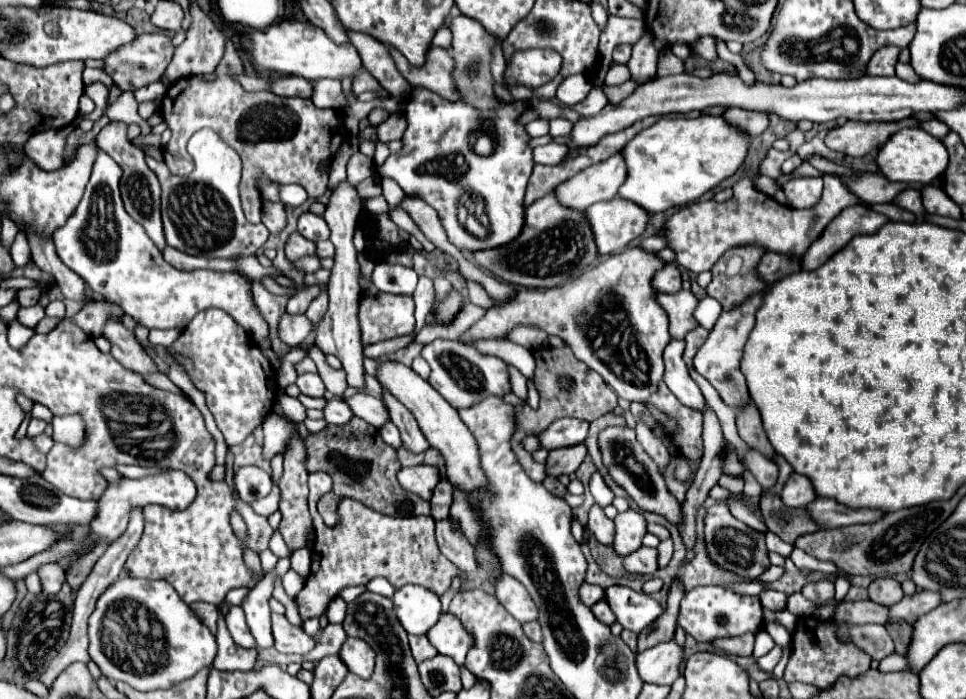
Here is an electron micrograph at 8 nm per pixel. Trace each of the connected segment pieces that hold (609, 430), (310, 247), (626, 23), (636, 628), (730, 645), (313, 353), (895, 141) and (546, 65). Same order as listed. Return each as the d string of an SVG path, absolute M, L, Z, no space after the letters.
M618 425L604 427L598 433L598 447L602 453L602 463L608 469L610 477L616 481L616 485L620 485L634 499L634 503L642 511L650 511L650 513L658 513L666 517L672 525L680 529L680 503L668 491L658 465L652 461L652 457L648 457L648 453L644 453L644 447L636 441L634 429L618 427Z
M292 233L292 235L288 237L288 241L286 241L286 247L284 247L286 257L288 257L290 261L300 259L300 257L304 257L304 255L314 255L314 249L316 249L314 243L308 241L308 239L304 239L300 233Z
M614 15L608 17L606 27L600 33L600 69L596 69L596 77L592 77L594 83L598 85L604 83L604 75L612 63L614 47L620 43L634 45L642 37L644 29L646 25L642 19L624 19L624 17L614 17Z
M618 585L608 587L606 601L612 607L612 611L616 613L618 623L624 629L634 631L634 633L644 631L664 611L652 595L636 593L630 587L618 587Z
M746 633L746 635L740 635L740 637L720 639L720 641L714 641L714 645L720 647L720 649L724 649L726 653L750 657L752 655L752 649L754 649L754 635L752 633Z
M310 349L308 355L310 355L310 359L316 363L318 373L320 373L320 377L322 377L326 389L328 389L334 397L342 397L344 391L346 391L346 387L348 387L346 377L344 377L344 371L342 371L342 369L340 369L340 371L332 369L332 367L326 363L324 353L322 353L320 349Z
M900 129L896 131L878 151L876 157L878 171L894 183L920 183L928 185L936 177L940 177L946 171L948 165L948 151L940 143L940 139L928 135L922 129Z
M524 49L524 51L516 51L512 55L512 59L506 63L506 73L504 73L504 81L508 83L508 87L530 87L530 89L538 89L542 85L546 85L548 81L552 81L558 71L560 71L560 55L554 49Z

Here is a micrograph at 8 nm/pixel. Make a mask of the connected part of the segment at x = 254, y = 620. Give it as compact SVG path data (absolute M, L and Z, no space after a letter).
M280 559L276 565L274 573L264 575L264 579L248 593L246 601L240 605L244 615L246 615L246 623L258 643L258 647L272 647L272 629L270 629L270 607L268 601L272 597L272 585L274 585L274 577L276 575L284 575L290 569L290 559Z

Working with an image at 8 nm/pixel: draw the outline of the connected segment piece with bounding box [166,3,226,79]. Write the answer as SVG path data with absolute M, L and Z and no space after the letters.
M192 3L192 27L186 31L186 41L176 49L166 75L180 79L190 73L214 73L224 55L224 43L226 39L214 21Z

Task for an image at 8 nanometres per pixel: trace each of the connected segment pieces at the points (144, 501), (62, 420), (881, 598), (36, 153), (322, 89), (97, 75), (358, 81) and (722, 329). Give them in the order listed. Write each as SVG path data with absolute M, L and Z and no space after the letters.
M166 471L166 473L146 475L142 479L122 477L118 481L108 481L108 489L98 499L98 511L96 517L90 521L90 529L112 543L126 531L126 525L130 521L130 509L140 505L159 504L172 510L184 510L186 505L192 503L194 497L196 497L196 485L182 471Z
M64 415L64 417L54 417L54 441L60 441L68 447L78 447L82 445L84 437L86 437L86 429L84 429L84 421L80 415Z
M890 577L872 581L872 585L868 587L868 595L872 601L876 601L878 605L884 605L884 607L892 607L904 597L900 583Z
M64 127L58 131L46 131L30 137L30 141L24 147L28 159L36 161L36 165L40 165L40 169L46 171L56 171L64 167L64 147L70 131L72 127Z
M318 79L314 81L312 87L312 103L316 107L334 107L334 105L342 105L344 101L344 93L342 93L342 85L338 79Z
M86 67L86 69L84 69L84 73L82 73L82 81L84 81L84 85L96 83L96 81L104 83L106 87L110 87L110 85L112 85L112 79L110 79L110 77L106 77L106 73L104 73L104 71L100 71L100 69L90 69L90 67Z
M360 69L360 71L354 75L354 79L352 79L352 94L357 97L363 92L374 91L374 89L380 91L380 99L388 97L388 93L378 85L378 81L376 81L368 71Z
M762 293L752 295L746 303L742 303L734 311L724 311L720 315L716 327L710 331L706 343L700 347L700 351L694 357L694 369L712 383L712 387L720 393L724 403L730 405L732 409L742 409L744 405L752 403L750 395L748 395L744 375L740 371L740 359L742 359L744 343L746 343L746 339L748 339L748 335L750 335L750 331L754 327L754 315L756 315L760 303L762 303Z

